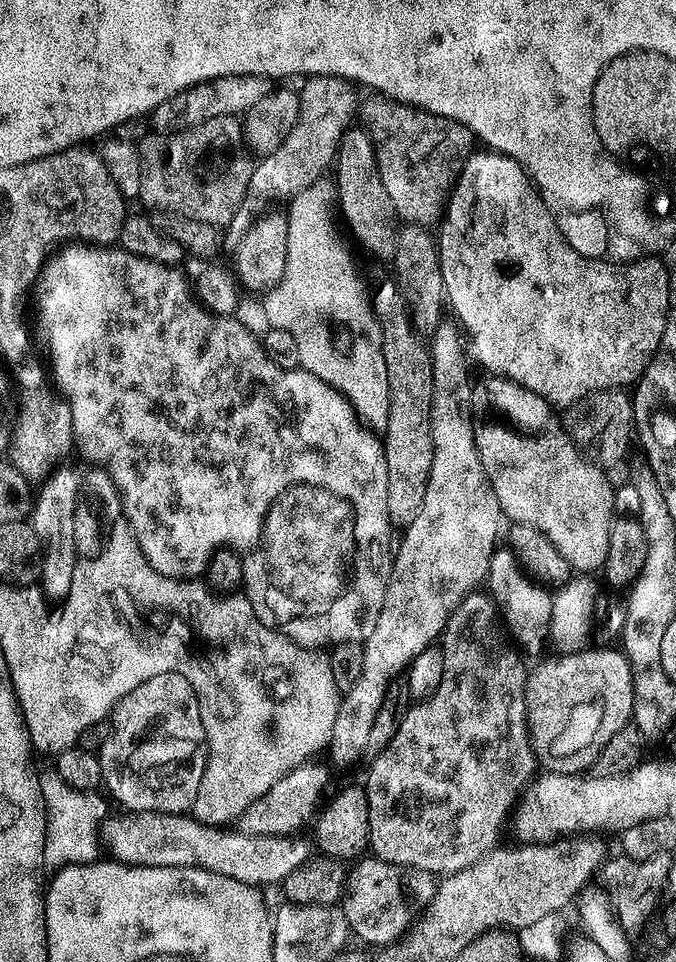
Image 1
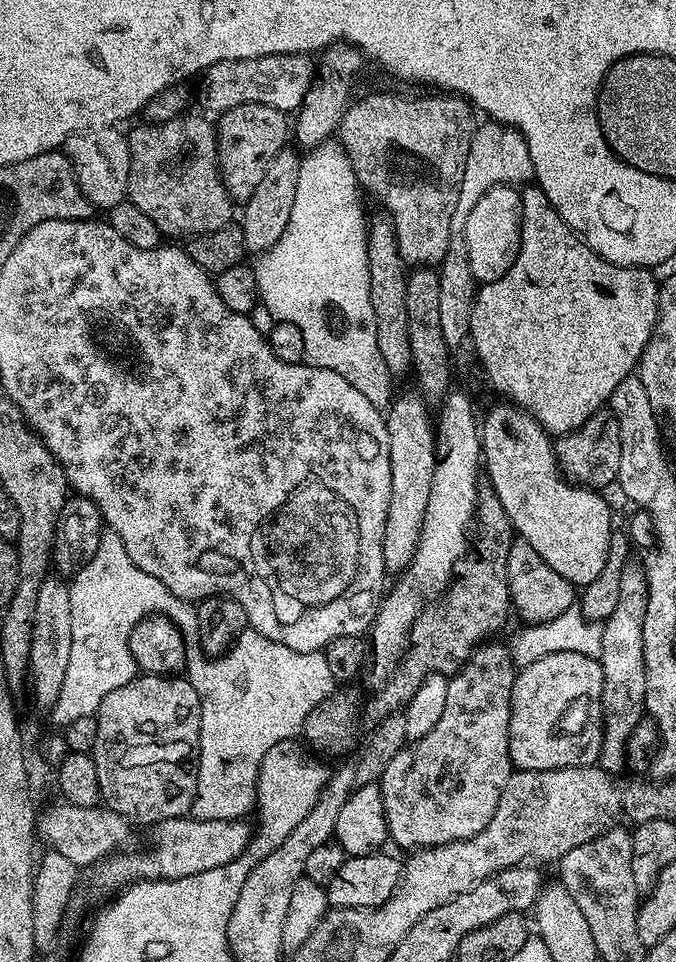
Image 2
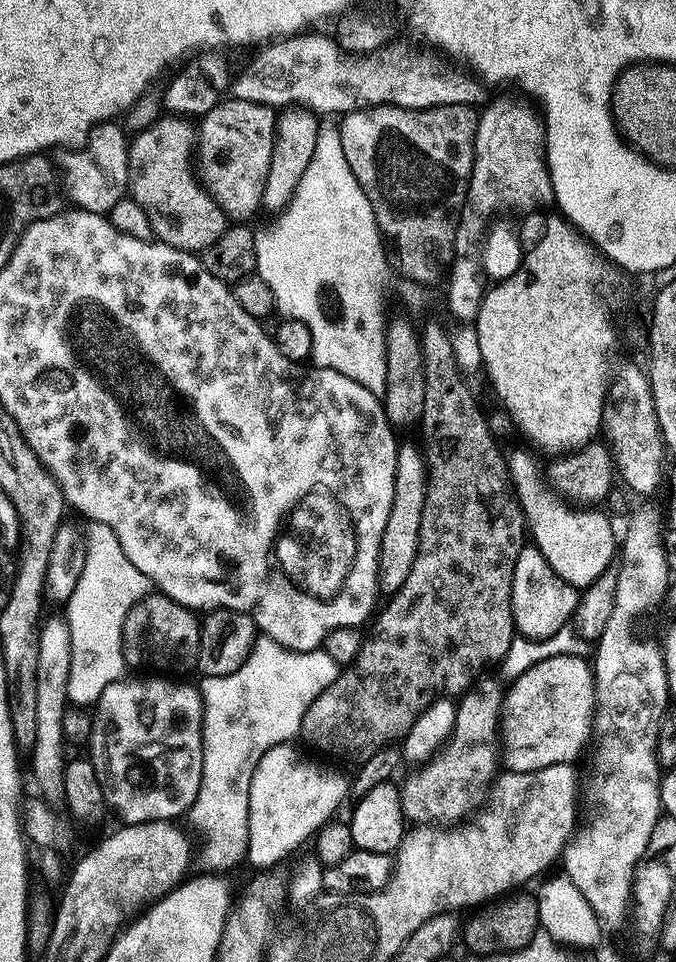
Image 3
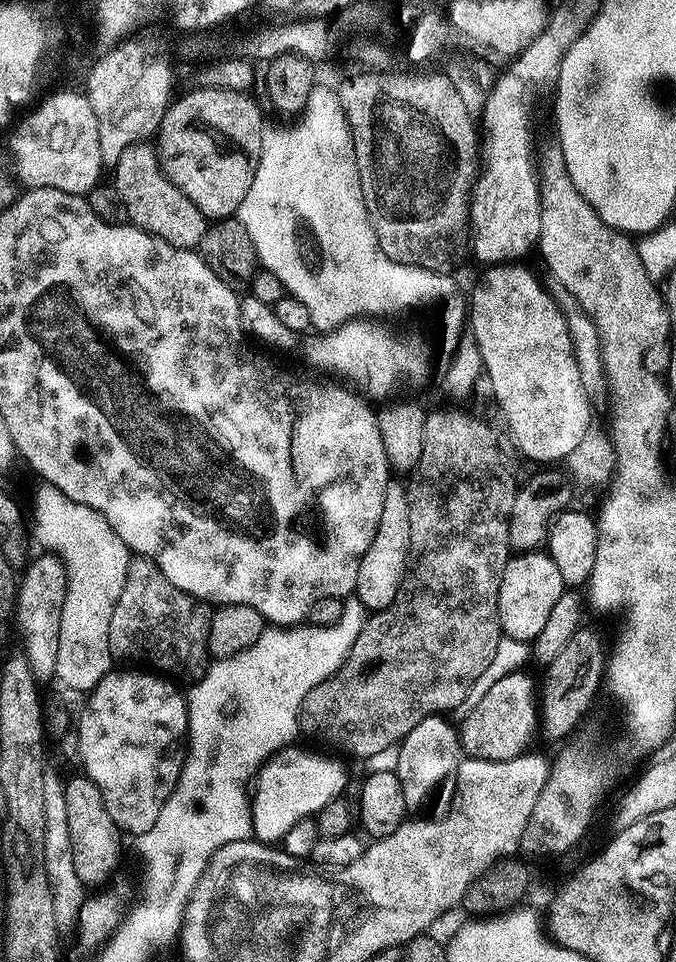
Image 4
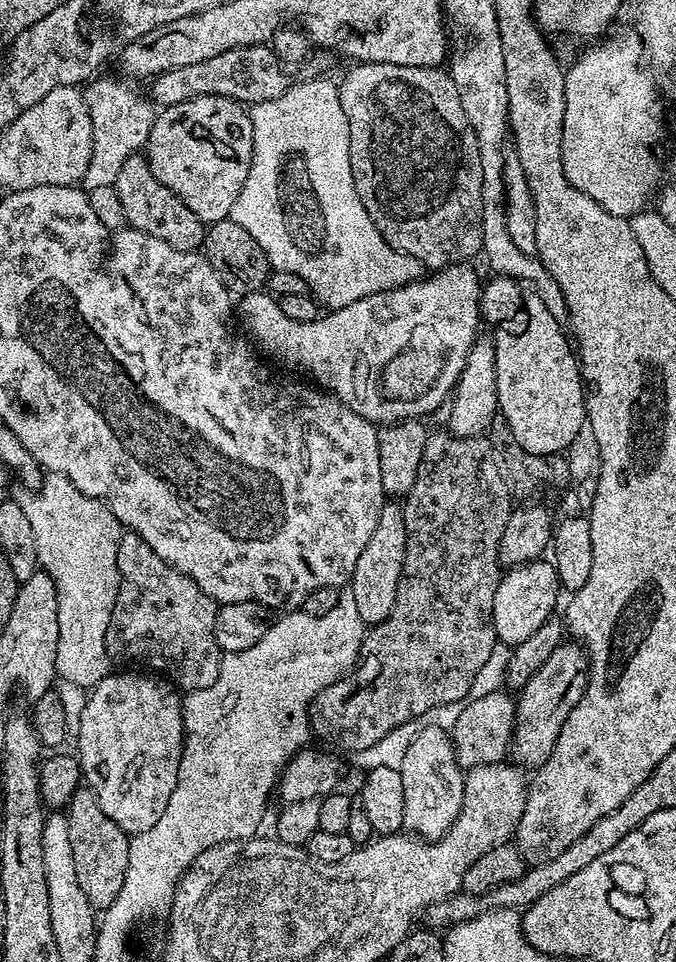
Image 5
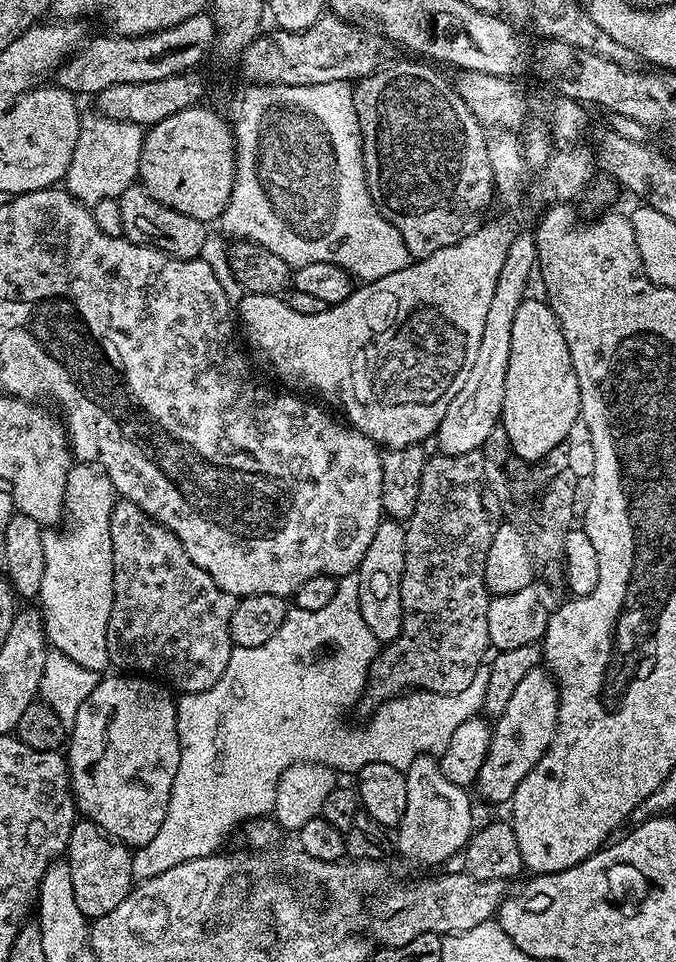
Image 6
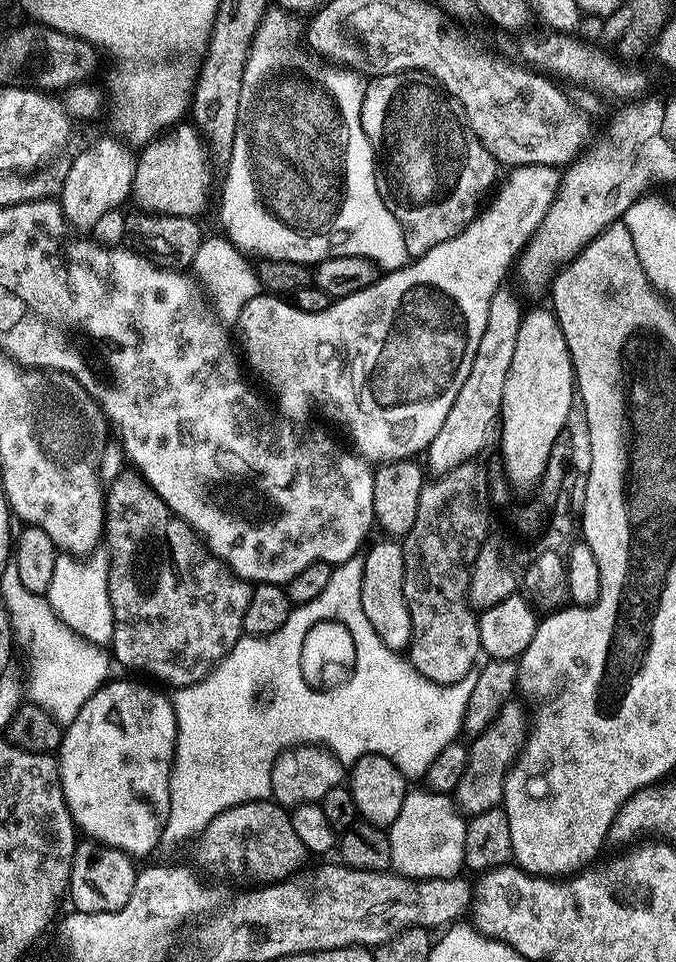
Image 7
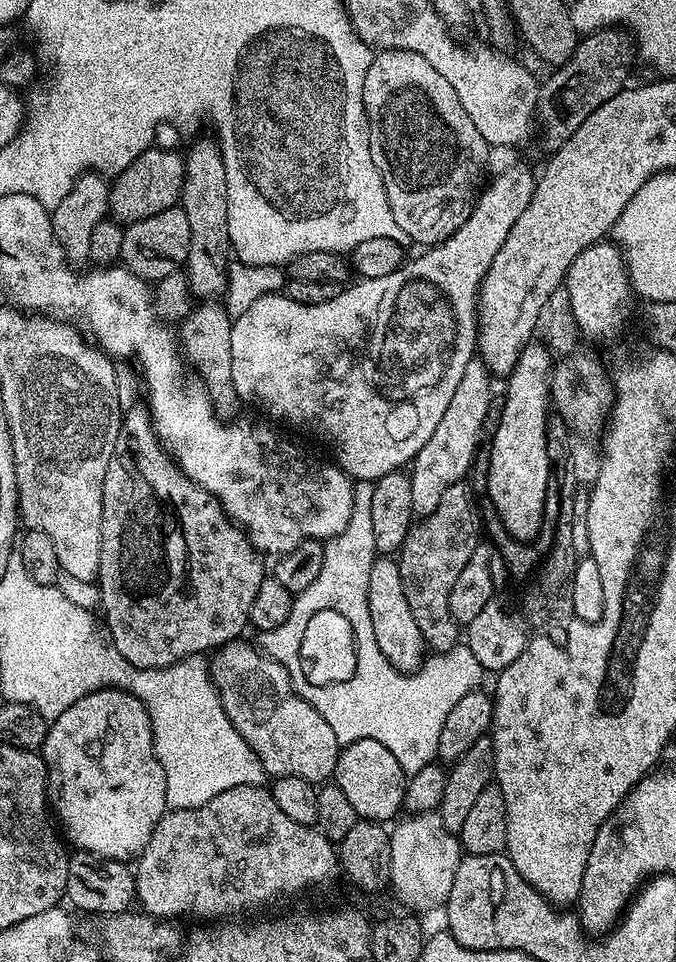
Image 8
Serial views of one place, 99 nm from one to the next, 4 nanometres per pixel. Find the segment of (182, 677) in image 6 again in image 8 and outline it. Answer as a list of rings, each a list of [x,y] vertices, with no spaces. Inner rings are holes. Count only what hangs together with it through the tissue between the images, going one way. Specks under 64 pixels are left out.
[[[147,407],[132,408],[123,413],[120,421],[120,433],[116,439],[116,449],[112,451],[110,466],[106,466],[106,478],[102,486],[102,554],[100,555],[100,574],[98,587],[100,590],[99,607],[104,608],[103,623],[112,644],[136,668],[168,668],[179,660],[187,660],[190,656],[211,653],[221,646],[235,641],[236,636],[245,627],[249,627],[250,606],[254,602],[254,594],[258,594],[258,586],[262,586],[266,569],[265,557],[256,551],[248,533],[239,524],[229,520],[224,507],[199,484],[188,479],[170,459],[167,451],[156,438],[152,428],[152,418]]]

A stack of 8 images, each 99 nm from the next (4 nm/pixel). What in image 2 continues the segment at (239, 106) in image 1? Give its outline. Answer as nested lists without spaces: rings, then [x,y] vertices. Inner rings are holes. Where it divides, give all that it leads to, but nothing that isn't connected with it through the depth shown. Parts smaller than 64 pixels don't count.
[[[274,54],[262,58],[227,60],[207,69],[203,73],[204,100],[216,111],[223,114],[234,106],[243,104],[265,104],[285,114],[299,109],[314,79],[314,60],[311,55]]]

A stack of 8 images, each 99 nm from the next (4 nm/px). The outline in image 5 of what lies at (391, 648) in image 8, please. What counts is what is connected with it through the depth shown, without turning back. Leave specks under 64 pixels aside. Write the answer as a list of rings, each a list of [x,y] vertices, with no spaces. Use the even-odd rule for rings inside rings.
[[[396,502],[385,503],[382,514],[378,514],[378,526],[374,526],[374,534],[370,534],[370,542],[366,542],[366,550],[362,550],[362,555],[358,557],[358,566],[354,566],[354,574],[350,581],[354,603],[358,606],[358,614],[365,625],[371,626],[382,622],[388,617],[390,610],[394,610],[394,598],[398,590],[405,554],[404,509]]]

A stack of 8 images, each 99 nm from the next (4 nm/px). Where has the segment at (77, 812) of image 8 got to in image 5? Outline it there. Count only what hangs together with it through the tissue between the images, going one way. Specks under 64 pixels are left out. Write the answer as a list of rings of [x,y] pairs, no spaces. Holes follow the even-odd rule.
[[[140,670],[116,671],[102,678],[102,682],[98,682],[96,687],[88,692],[88,701],[80,715],[80,731],[75,740],[77,739],[76,744],[80,747],[78,759],[83,783],[98,798],[98,806],[102,806],[102,811],[106,813],[106,818],[110,818],[110,822],[117,824],[123,832],[135,834],[150,830],[150,826],[154,826],[154,822],[162,818],[162,813],[166,811],[166,802],[170,802],[170,794],[174,794],[174,782],[178,782],[178,766],[184,749],[184,710],[181,693],[167,679],[157,678]]]

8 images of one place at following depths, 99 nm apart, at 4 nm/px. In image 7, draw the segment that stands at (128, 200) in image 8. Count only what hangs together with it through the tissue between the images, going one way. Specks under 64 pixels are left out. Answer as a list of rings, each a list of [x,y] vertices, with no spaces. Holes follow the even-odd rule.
[[[180,122],[173,128],[176,129],[172,136],[165,140],[153,139],[139,149],[140,156],[138,152],[134,160],[130,200],[140,207],[137,209],[148,214],[194,218],[198,216],[206,196],[206,146],[191,123]]]

